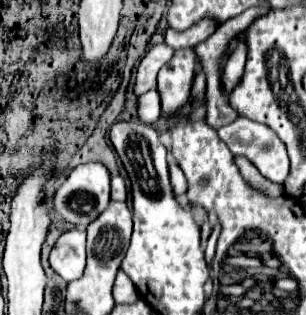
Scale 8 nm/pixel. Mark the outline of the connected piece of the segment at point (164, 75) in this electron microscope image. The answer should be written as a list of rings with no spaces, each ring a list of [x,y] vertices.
[[[192,47],[180,49],[158,73],[158,93],[162,97],[162,113],[174,115],[190,99],[194,67],[198,55]]]

